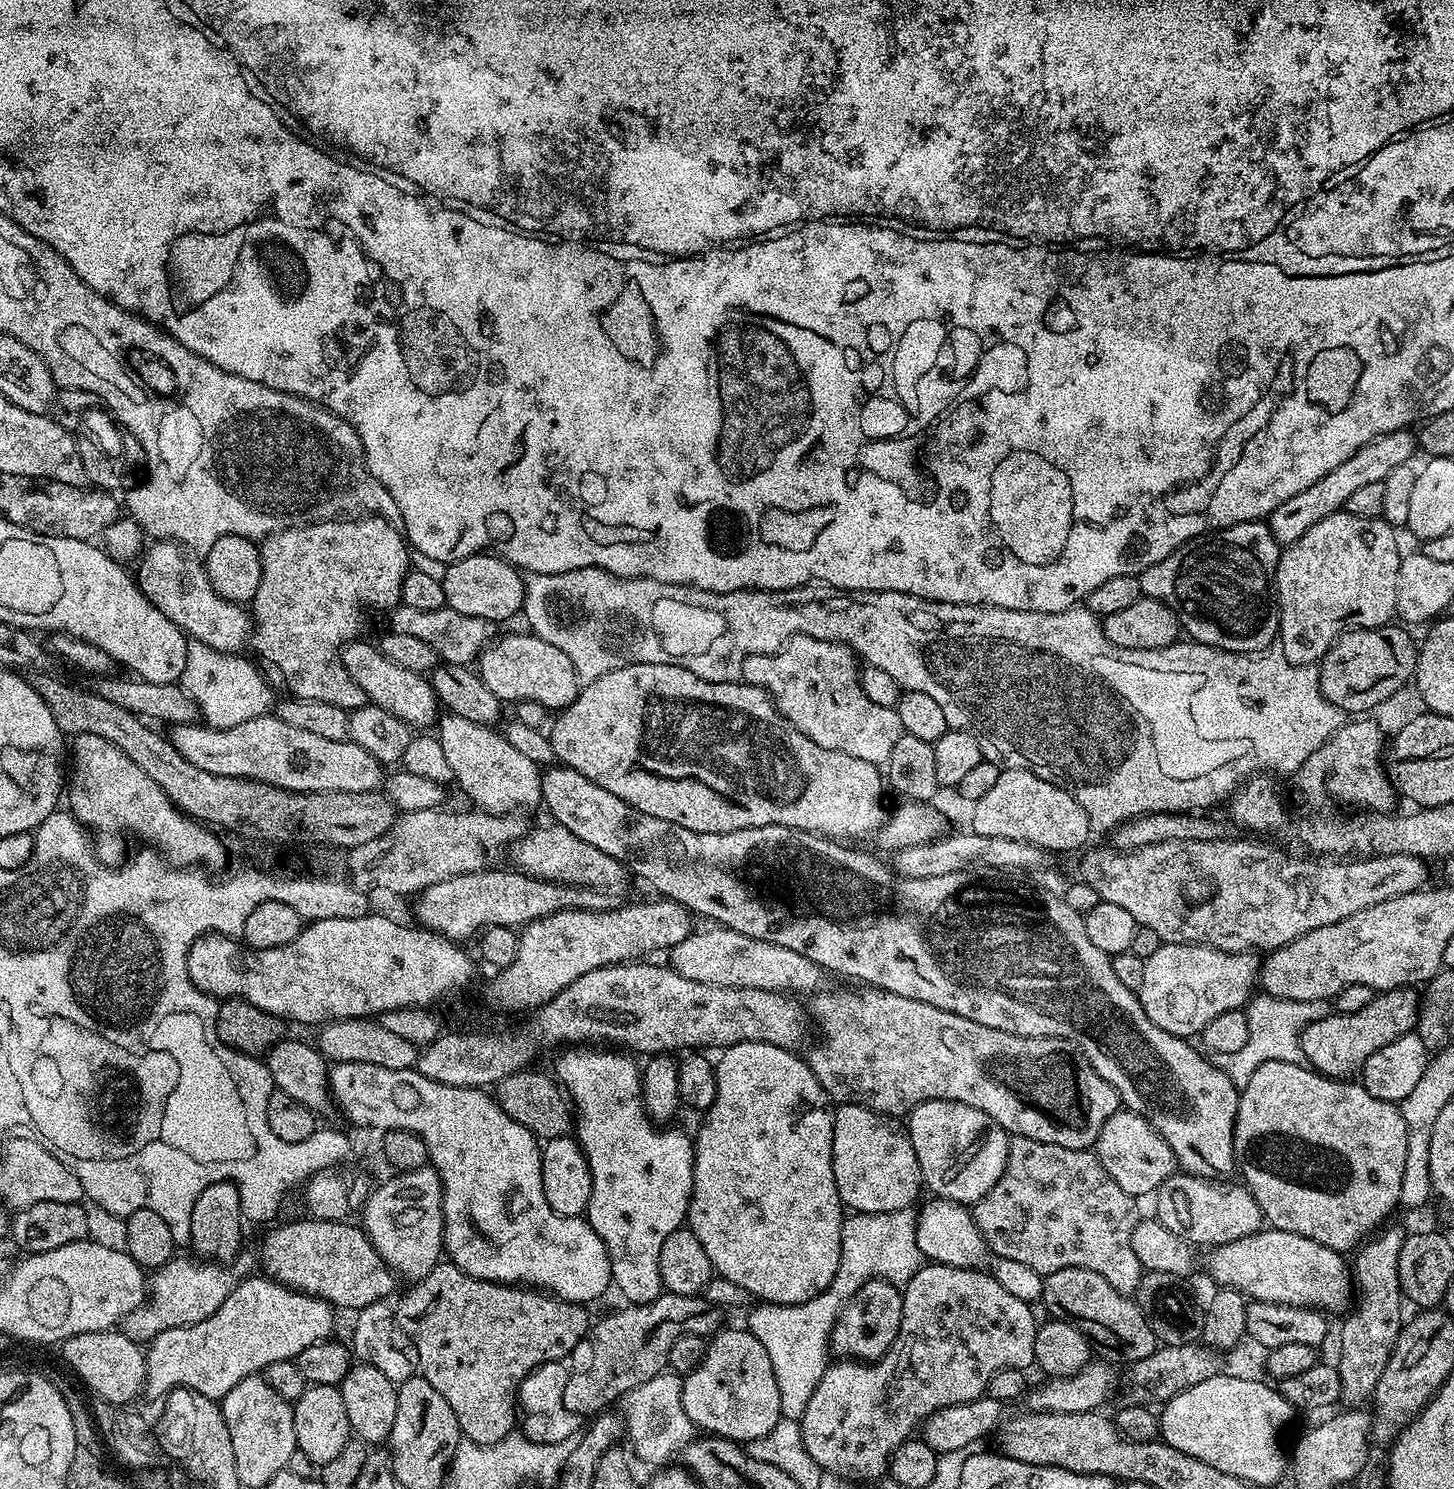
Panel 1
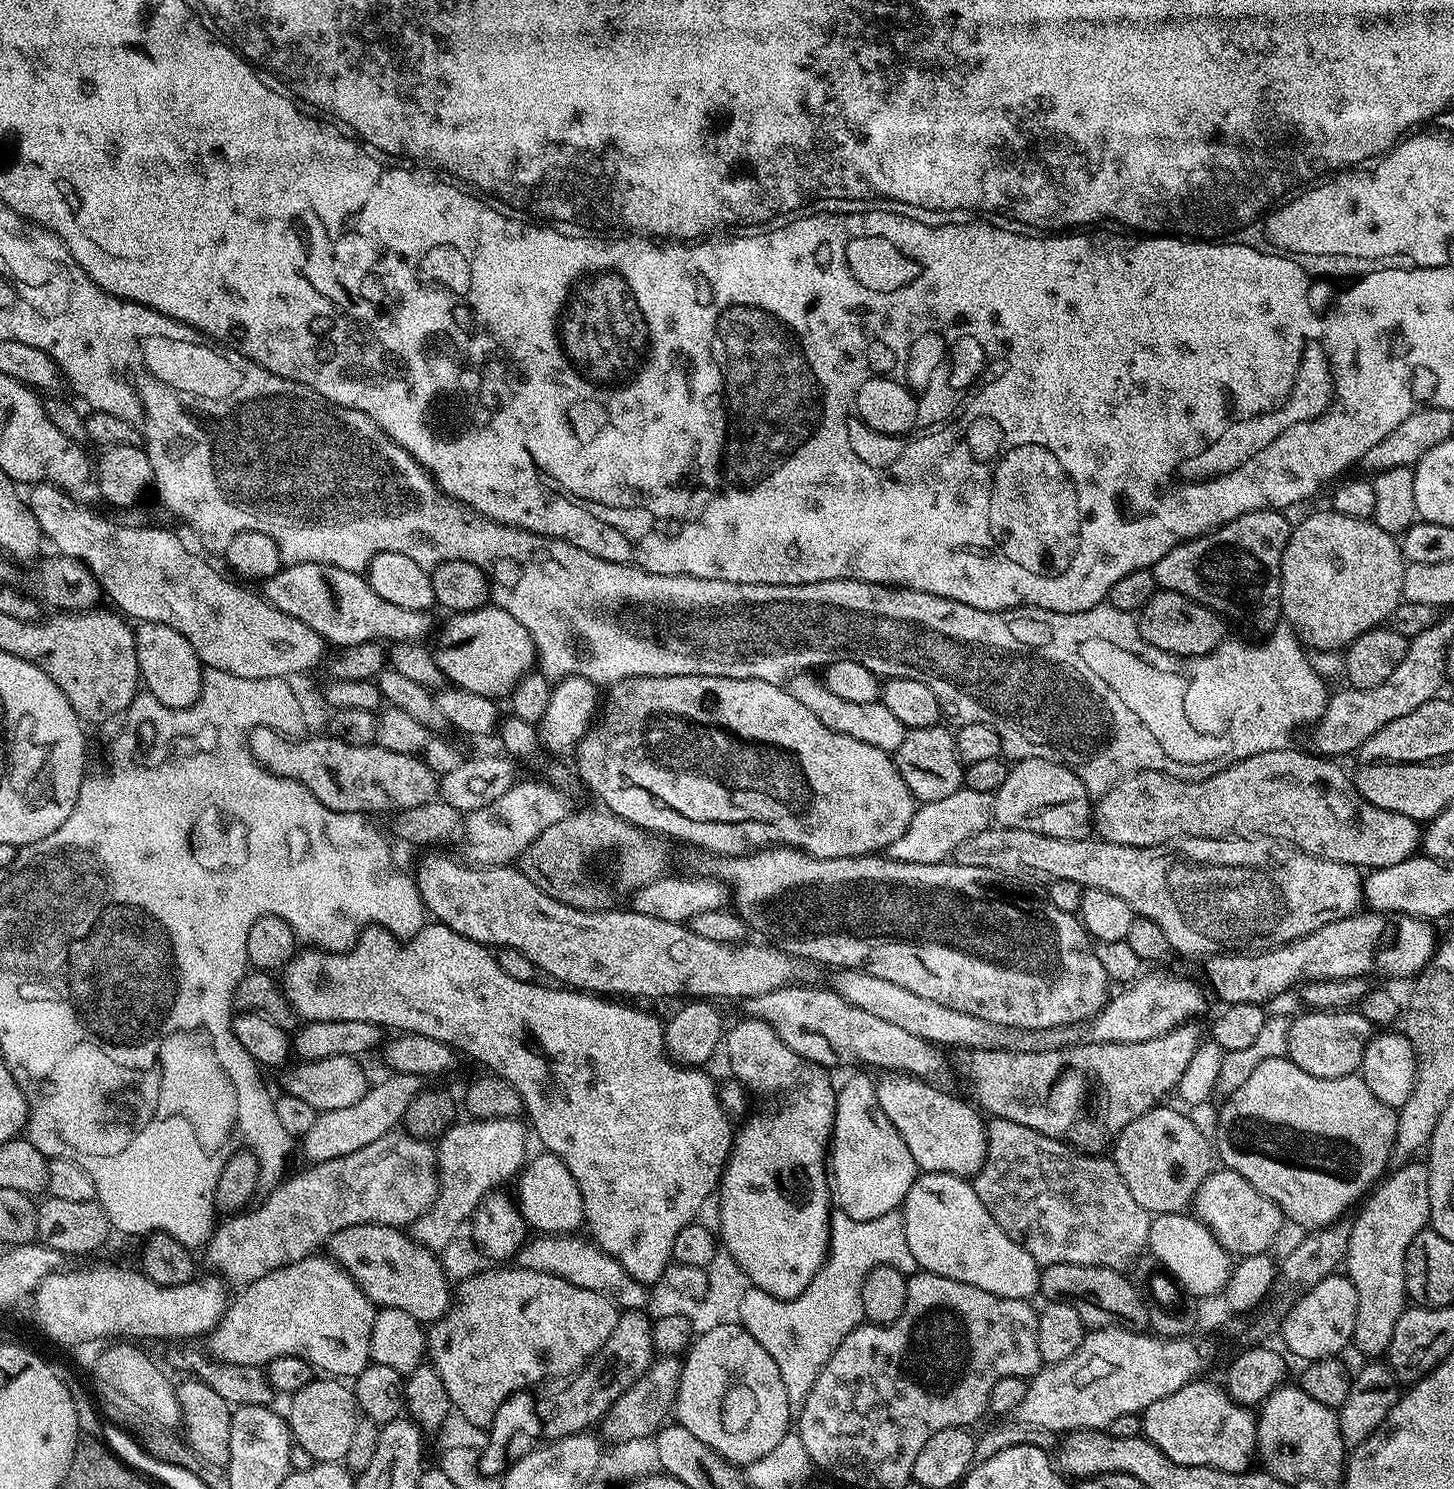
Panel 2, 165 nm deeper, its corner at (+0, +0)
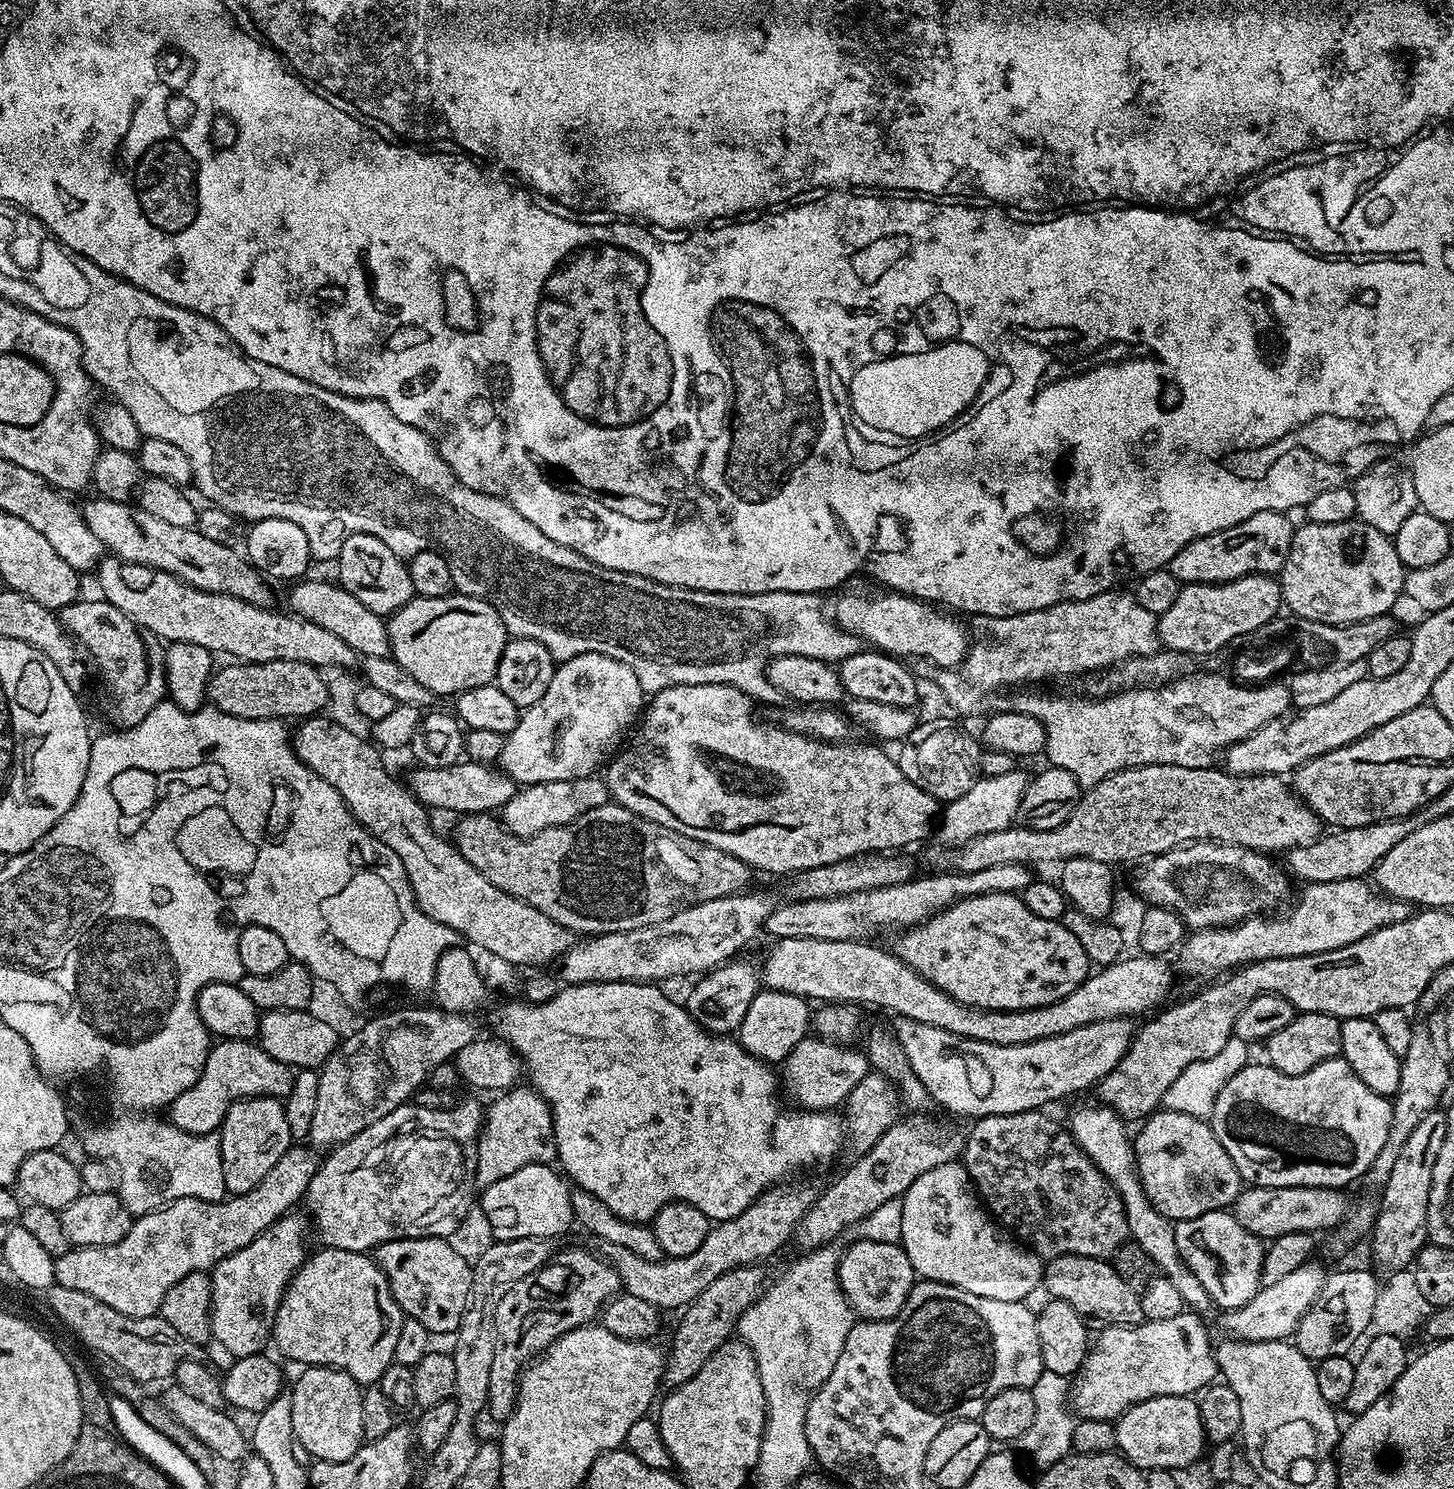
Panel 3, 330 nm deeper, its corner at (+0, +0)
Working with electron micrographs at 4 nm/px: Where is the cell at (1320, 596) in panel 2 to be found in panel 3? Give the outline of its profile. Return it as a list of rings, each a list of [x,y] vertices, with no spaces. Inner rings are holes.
[[[1355,518],[1334,522],[1334,526],[1301,523],[1292,534],[1292,545],[1286,562],[1280,568],[1280,595],[1287,611],[1300,619],[1317,620],[1323,624],[1353,624],[1366,618],[1387,616],[1404,590],[1406,569],[1398,558],[1395,543],[1374,526],[1366,526]]]

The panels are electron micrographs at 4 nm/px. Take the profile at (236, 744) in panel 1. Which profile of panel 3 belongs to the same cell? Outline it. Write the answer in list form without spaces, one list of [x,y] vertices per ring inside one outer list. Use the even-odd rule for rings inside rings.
[[[464,758],[458,764],[441,768],[416,766],[413,769],[412,777],[406,780],[406,787],[418,798],[418,802],[422,802],[429,810],[445,808],[448,812],[456,812],[455,814],[492,814],[503,809],[504,804],[510,802],[510,798],[514,798],[514,794],[518,791],[516,781],[511,780],[503,770],[492,764],[479,764],[477,760]]]

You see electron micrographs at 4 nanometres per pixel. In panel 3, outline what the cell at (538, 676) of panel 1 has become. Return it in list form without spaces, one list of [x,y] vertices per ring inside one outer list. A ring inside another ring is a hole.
[[[449,594],[430,598],[429,596],[413,595],[406,606],[402,606],[387,617],[388,647],[393,660],[402,666],[413,678],[418,678],[422,686],[426,686],[435,697],[455,697],[474,686],[486,686],[493,683],[500,659],[507,646],[510,634],[504,629],[502,618],[493,604],[479,600],[476,596]]]

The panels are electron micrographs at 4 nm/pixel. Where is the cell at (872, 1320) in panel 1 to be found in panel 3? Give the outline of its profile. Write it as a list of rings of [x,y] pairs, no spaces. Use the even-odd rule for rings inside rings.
[[[857,1239],[855,1243],[850,1245],[848,1249],[843,1249],[838,1268],[838,1278],[840,1279],[840,1288],[844,1291],[844,1299],[848,1301],[853,1313],[860,1320],[889,1320],[894,1318],[902,1310],[912,1285],[918,1279],[916,1272],[910,1266],[910,1258],[906,1258],[900,1244],[862,1239]]]

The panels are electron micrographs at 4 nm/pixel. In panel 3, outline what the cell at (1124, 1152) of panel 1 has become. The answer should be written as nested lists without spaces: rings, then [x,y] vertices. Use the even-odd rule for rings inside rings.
[[[1157,1110],[1139,1128],[1140,1133],[1134,1136],[1136,1172],[1146,1198],[1158,1214],[1175,1222],[1235,1205],[1242,1191],[1242,1181],[1230,1154],[1226,1154],[1222,1142],[1218,1142],[1207,1119]]]

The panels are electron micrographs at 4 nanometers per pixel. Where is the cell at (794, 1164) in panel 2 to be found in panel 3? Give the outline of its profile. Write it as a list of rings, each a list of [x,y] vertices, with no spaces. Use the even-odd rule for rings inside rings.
[[[761,990],[756,993],[754,1002],[750,1002],[746,1018],[742,1018],[738,1039],[745,1052],[769,1065],[776,1066],[788,1057],[790,1050],[794,1050],[798,1042],[802,1042],[805,1036],[809,1035],[813,1016],[813,1009],[803,996]]]

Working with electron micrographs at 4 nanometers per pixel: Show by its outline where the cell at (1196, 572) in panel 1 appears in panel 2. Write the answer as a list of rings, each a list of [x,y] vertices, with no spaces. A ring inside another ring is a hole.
[[[1264,508],[1261,512],[1242,514],[1236,520],[1179,544],[1170,554],[1166,554],[1151,568],[1157,585],[1165,592],[1186,594],[1194,602],[1209,608],[1211,612],[1222,614],[1225,621],[1241,624],[1252,632],[1271,633],[1281,623],[1280,611],[1280,563],[1286,550],[1292,528],[1283,511]]]

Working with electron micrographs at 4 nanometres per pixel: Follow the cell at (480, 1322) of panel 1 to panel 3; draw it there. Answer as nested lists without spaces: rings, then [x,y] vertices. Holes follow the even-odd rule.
[[[568,1248],[564,1252],[564,1264],[549,1262],[536,1272],[526,1274],[518,1282],[505,1288],[496,1301],[496,1330],[499,1347],[494,1354],[494,1362],[490,1370],[490,1390],[488,1391],[487,1415],[492,1415],[497,1422],[507,1420],[516,1405],[516,1389],[522,1369],[537,1354],[549,1348],[562,1334],[575,1328],[583,1328],[593,1323],[604,1310],[604,1305],[621,1291],[620,1279],[613,1268],[595,1251],[587,1252],[584,1248]]]

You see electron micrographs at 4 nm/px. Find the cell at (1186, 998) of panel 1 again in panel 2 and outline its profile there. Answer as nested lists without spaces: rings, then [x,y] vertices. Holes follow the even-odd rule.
[[[853,968],[837,971],[830,981],[832,991],[846,1002],[866,1010],[866,1014],[874,1014],[907,1030],[917,1038],[926,1042],[943,1046],[951,1050],[1006,1050],[1007,1052],[1041,1052],[1042,1050],[1058,1050],[1070,1048],[1073,1044],[1087,1042],[1090,1044],[1137,1044],[1150,1038],[1158,1038],[1179,1024],[1186,1024],[1197,1019],[1196,1015],[1204,1008],[1205,989],[1191,984],[1188,980],[1171,980],[1168,976],[1141,975],[1131,984],[1121,987],[1120,992],[1111,997],[1104,1009],[1082,1024],[1067,1024],[1053,1028],[1026,1030],[1011,1028],[994,1022],[986,1022],[986,1018],[974,1018],[962,1010],[950,1010],[950,1006],[942,1006],[942,1002],[930,1002],[930,998],[921,998],[906,990],[906,986],[898,986],[895,982],[886,982],[882,978],[874,978],[868,972],[856,972]]]

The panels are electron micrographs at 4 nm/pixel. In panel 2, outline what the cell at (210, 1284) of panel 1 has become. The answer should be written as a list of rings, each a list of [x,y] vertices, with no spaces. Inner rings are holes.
[[[400,1130],[387,1132],[378,1142],[354,1150],[342,1158],[305,1167],[305,1172],[285,1178],[267,1193],[260,1205],[229,1215],[217,1223],[202,1255],[215,1275],[229,1285],[243,1286],[270,1274],[279,1268],[290,1266],[302,1258],[323,1249],[331,1236],[346,1226],[359,1224],[385,1224],[391,1228],[403,1229],[411,1226],[419,1216],[426,1214],[438,1195],[436,1175],[436,1150],[427,1139],[405,1134]]]

